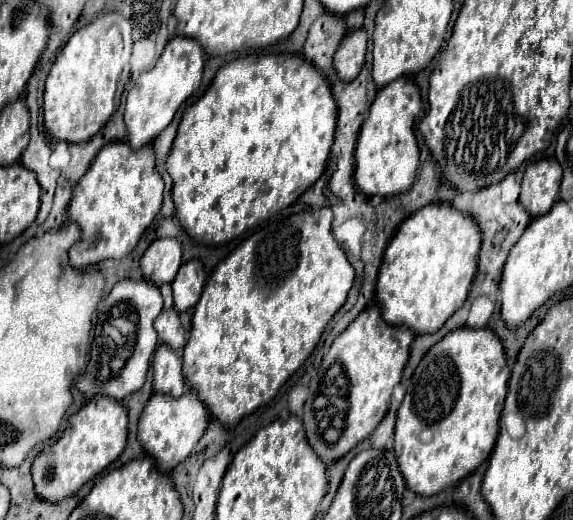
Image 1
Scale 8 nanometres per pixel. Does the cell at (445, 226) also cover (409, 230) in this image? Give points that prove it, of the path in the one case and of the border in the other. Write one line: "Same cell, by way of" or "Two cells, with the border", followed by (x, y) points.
Same cell, by way of (437, 238), (421, 231)

